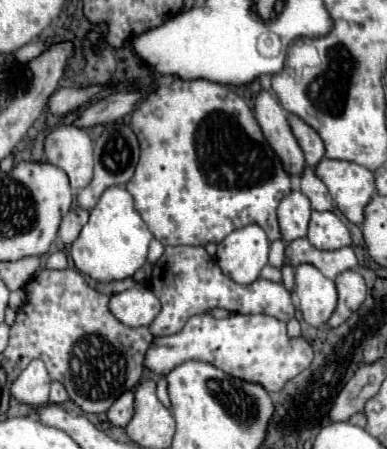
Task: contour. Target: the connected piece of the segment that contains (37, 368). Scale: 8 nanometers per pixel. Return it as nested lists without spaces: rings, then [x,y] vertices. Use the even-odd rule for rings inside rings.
[[[34,359],[12,383],[12,395],[26,405],[48,403],[48,393],[50,393],[50,377],[40,359]]]

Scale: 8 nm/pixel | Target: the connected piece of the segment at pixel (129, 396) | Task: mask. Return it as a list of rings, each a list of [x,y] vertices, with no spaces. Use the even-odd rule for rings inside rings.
[[[132,391],[122,393],[114,401],[114,405],[108,409],[108,419],[116,427],[126,427],[128,421],[132,419],[132,415],[134,415],[134,393]]]

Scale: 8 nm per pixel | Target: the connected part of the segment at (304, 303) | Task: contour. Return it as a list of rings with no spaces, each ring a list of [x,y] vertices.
[[[298,265],[294,269],[296,297],[302,317],[312,327],[322,327],[336,309],[336,287],[334,281],[324,277],[314,265]]]

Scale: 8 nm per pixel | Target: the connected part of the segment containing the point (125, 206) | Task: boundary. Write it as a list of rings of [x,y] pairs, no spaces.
[[[112,187],[102,193],[100,201],[90,211],[90,221],[82,227],[70,255],[80,273],[90,275],[98,283],[108,283],[132,277],[146,263],[150,241],[152,233],[136,213],[132,195],[124,187]]]

